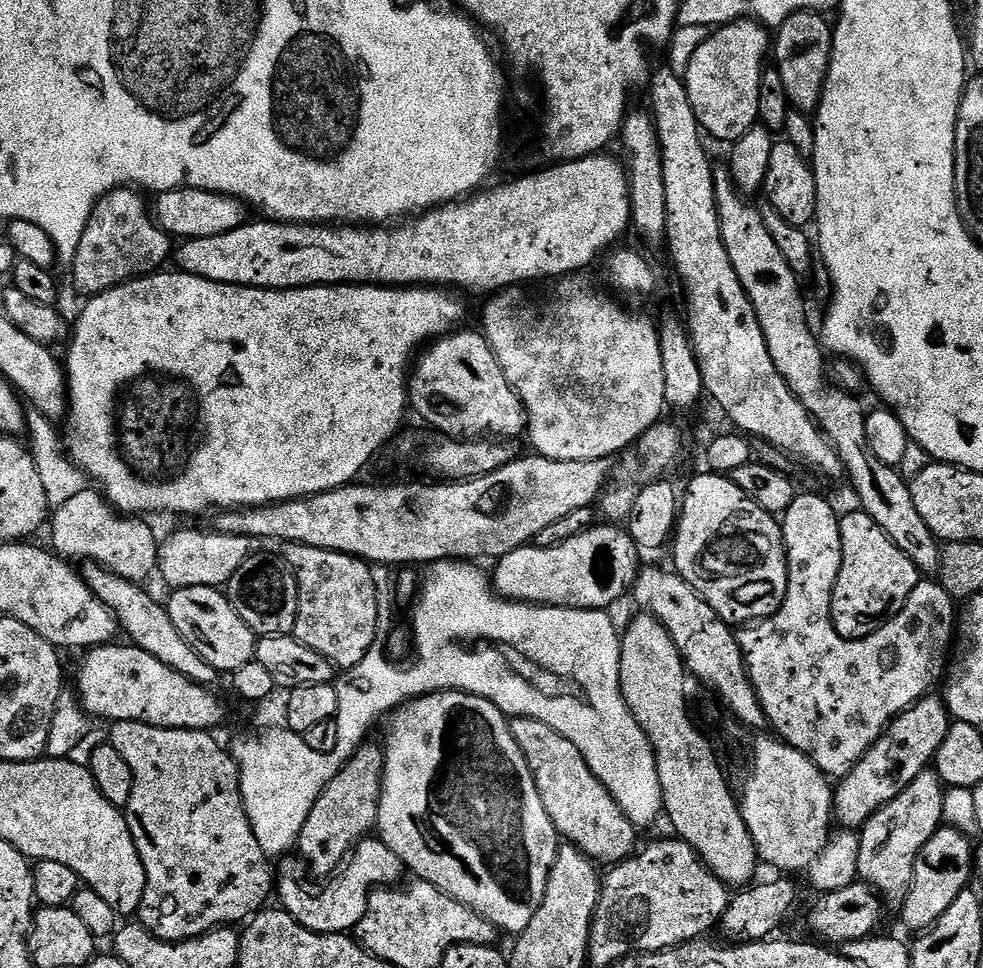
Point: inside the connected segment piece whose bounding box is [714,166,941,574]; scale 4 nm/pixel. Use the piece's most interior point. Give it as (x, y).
(774, 290)

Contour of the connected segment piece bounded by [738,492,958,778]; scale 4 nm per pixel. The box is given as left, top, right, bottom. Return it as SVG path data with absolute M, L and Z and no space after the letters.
M812 492L806 493L805 496L804 493L797 494L794 502L790 502L790 506L782 513L780 533L784 535L784 550L788 554L788 589L786 590L786 598L782 602L780 609L773 616L769 616L766 620L755 621L751 626L744 626L739 629L740 649L744 655L744 664L748 667L748 677L758 694L758 700L762 702L764 716L768 719L771 731L794 750L798 750L804 756L809 756L825 776L839 778L850 770L854 770L854 766L858 766L858 762L866 754L866 750L870 750L870 746L874 746L874 742L881 736L888 723L895 716L902 715L910 705L917 704L920 699L929 695L935 689L932 687L936 683L938 683L937 685L941 683L942 677L946 672L946 665L950 660L948 647L954 644L954 633L958 628L958 604L950 594L946 594L946 590L935 579L924 578L921 579L918 586L914 586L910 598L902 606L902 610L898 615L893 616L888 623L883 624L878 631L872 632L866 638L847 640L836 633L836 628L832 624L831 595L824 593L823 596L822 593L816 592L812 596L812 568L835 570L840 567L842 538L840 537L840 516L838 512L832 509L830 501L823 500L822 497L815 496Z

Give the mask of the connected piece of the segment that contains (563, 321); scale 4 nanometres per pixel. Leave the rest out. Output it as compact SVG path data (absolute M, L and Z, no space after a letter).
M573 274L557 279L551 285L552 289L541 300L527 300L523 291L508 290L503 294L496 294L484 308L483 335L488 337L488 344L494 350L498 358L498 366L506 374L506 382L518 394L518 398L524 403L524 409L528 415L526 440L533 444L535 455L545 456L558 462L590 462L591 460L606 460L616 458L623 448L631 449L645 436L656 424L661 423L663 412L666 412L664 399L666 398L666 381L662 374L662 350L660 349L660 333L655 323L651 324L644 316L636 312L627 312L619 308L608 296L603 296L588 280L583 280L583 275Z

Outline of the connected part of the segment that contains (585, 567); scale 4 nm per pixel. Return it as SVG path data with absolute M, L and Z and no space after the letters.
M600 522L574 538L566 538L566 542L558 546L525 546L510 550L495 561L494 588L499 595L521 604L544 604L547 608L608 610L611 609L611 604L616 604L623 596L629 595L632 585L636 583L636 574L642 567L640 559L642 556L636 543L628 537L623 527L612 522Z

